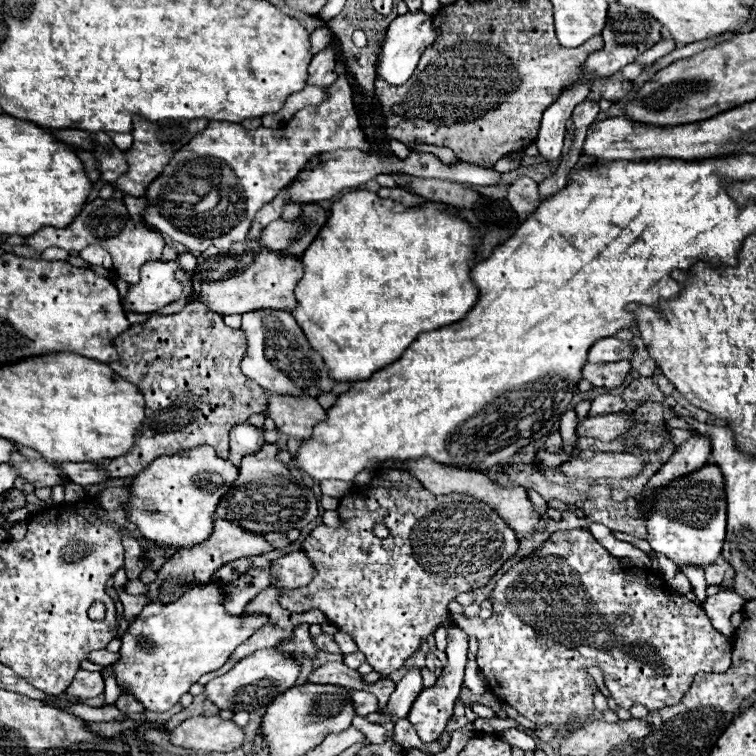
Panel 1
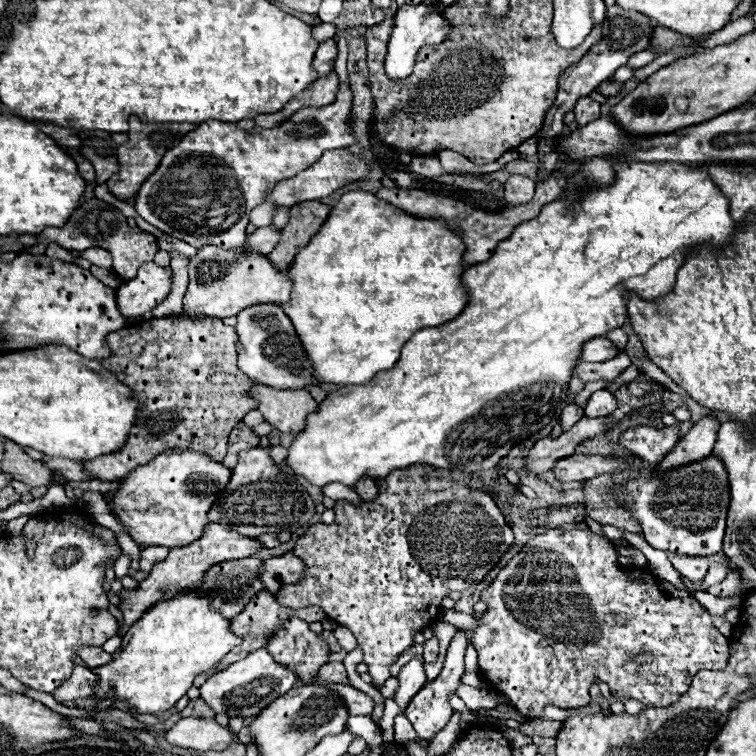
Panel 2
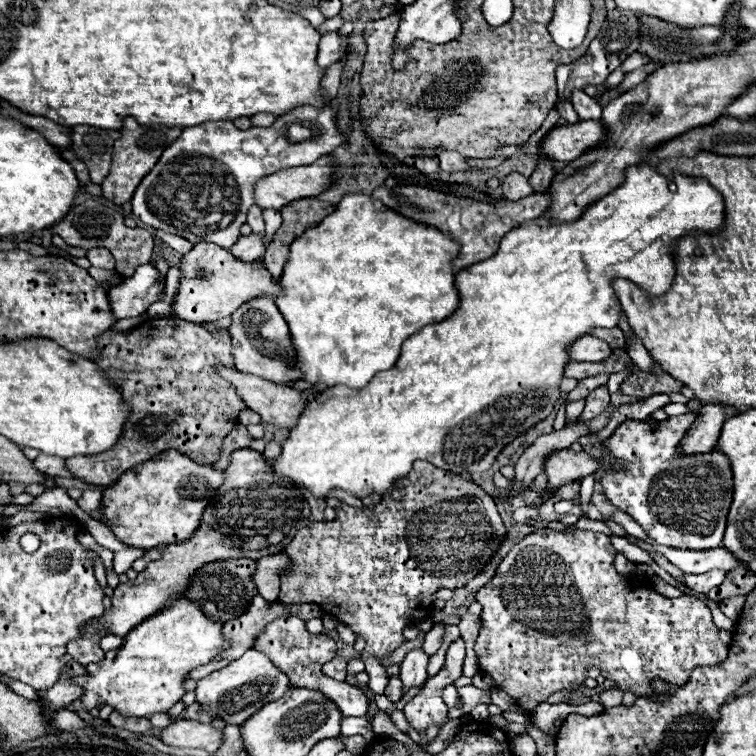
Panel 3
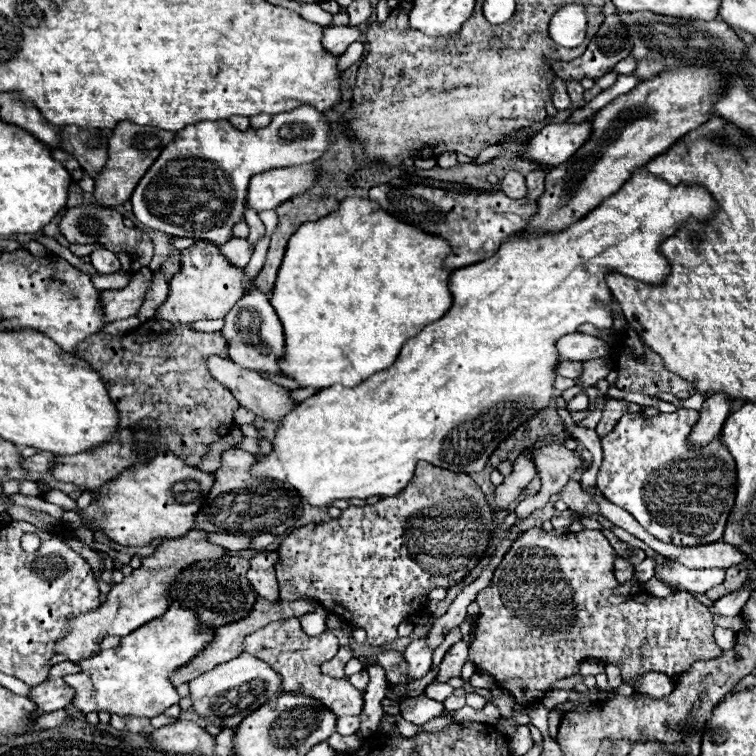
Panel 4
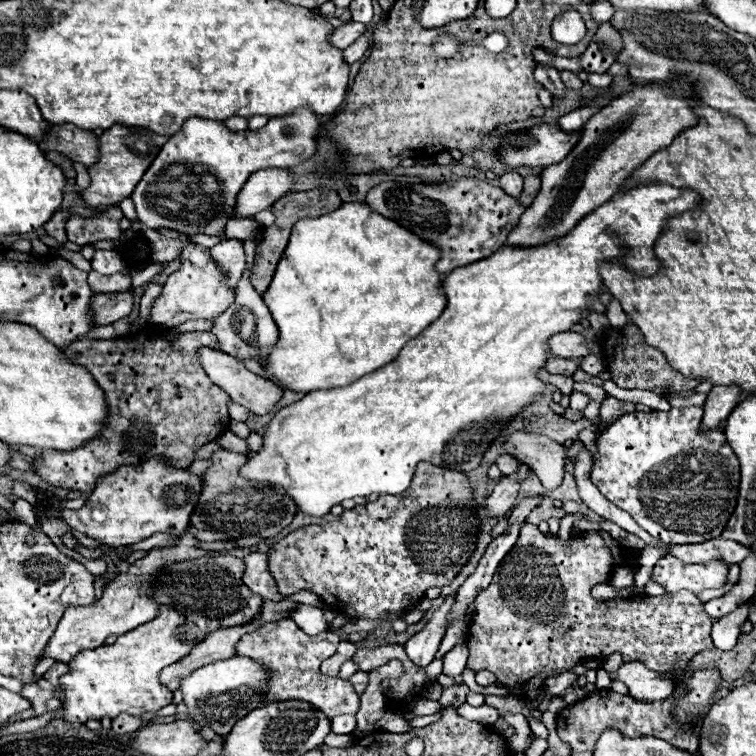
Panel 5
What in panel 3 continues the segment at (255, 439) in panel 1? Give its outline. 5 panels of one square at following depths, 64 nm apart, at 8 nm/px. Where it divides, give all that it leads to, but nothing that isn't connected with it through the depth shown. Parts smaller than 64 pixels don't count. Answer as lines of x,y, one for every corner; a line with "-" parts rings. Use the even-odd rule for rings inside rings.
236,424
236,428
226,436
224,446
222,446
222,456
220,456
220,460
218,460
218,462
214,462
214,466
216,466
216,468
220,468
220,470
228,468
228,464
230,464
230,454
232,454
234,450
248,448
252,440
254,440
254,438
248,434
246,426

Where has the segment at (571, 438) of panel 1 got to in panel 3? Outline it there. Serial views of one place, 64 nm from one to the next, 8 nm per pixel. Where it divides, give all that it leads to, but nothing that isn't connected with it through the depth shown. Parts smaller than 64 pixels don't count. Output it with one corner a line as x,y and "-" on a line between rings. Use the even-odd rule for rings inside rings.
584,400
568,402
568,404
566,404
566,420
572,420
572,422
576,422
576,420
580,418
582,410
584,410

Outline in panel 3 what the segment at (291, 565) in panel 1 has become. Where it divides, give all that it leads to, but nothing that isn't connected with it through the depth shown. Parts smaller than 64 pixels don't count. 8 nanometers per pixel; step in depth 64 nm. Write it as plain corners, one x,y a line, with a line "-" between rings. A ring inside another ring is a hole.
272,554
262,560
258,560
258,568
252,576
252,580
258,586
260,596
268,598
271,602
278,599
280,592
280,574
290,566
290,556
282,554

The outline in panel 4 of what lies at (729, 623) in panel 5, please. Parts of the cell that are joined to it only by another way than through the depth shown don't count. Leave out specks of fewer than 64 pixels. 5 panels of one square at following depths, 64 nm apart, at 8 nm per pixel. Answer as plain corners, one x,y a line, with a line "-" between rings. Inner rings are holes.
716,628
716,630
714,630
714,638
716,638
716,644
718,644
722,650
730,650
730,648
734,648
736,634
734,634
732,630

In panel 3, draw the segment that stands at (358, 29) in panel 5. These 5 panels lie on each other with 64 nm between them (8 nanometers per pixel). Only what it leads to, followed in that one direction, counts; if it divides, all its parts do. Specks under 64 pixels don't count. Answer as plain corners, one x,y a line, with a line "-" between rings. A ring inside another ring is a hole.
330,32
330,34
322,36
320,46
318,46
318,66
328,68
330,64
338,62
342,58
344,48
346,48
346,44
340,44
338,32

